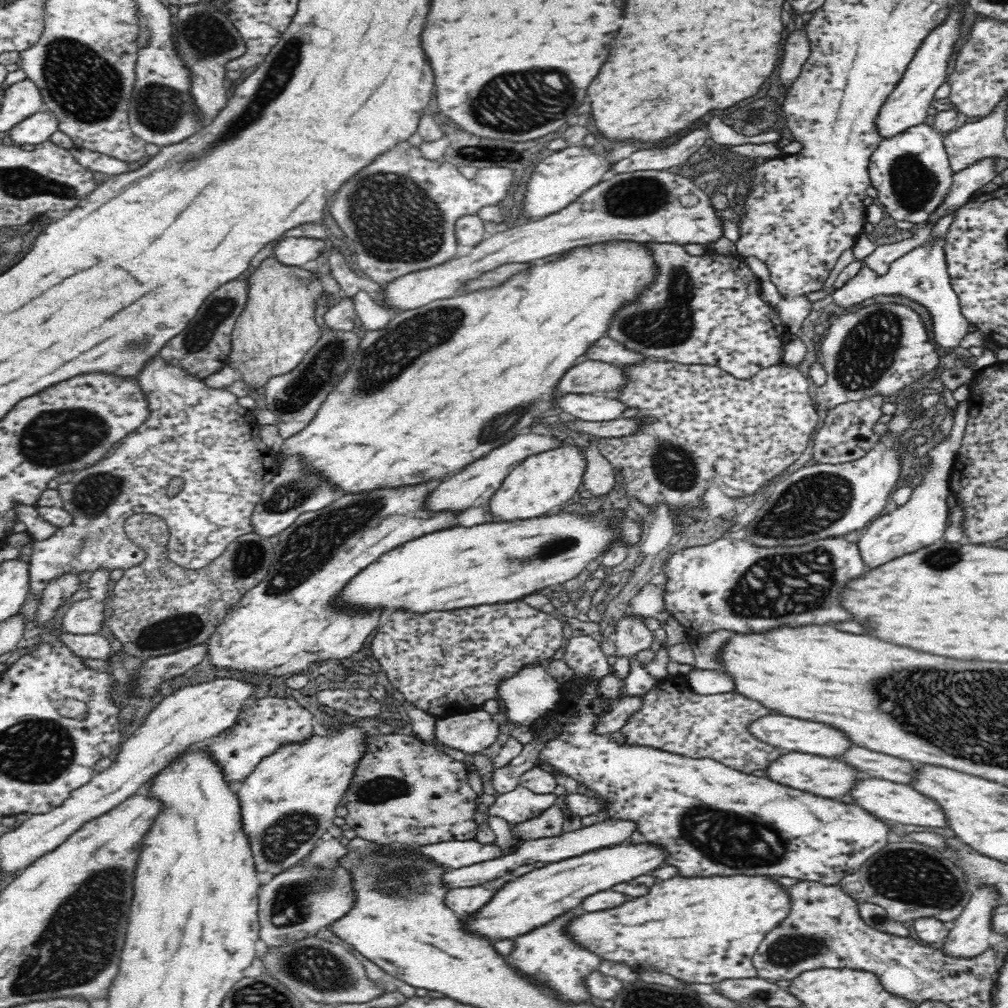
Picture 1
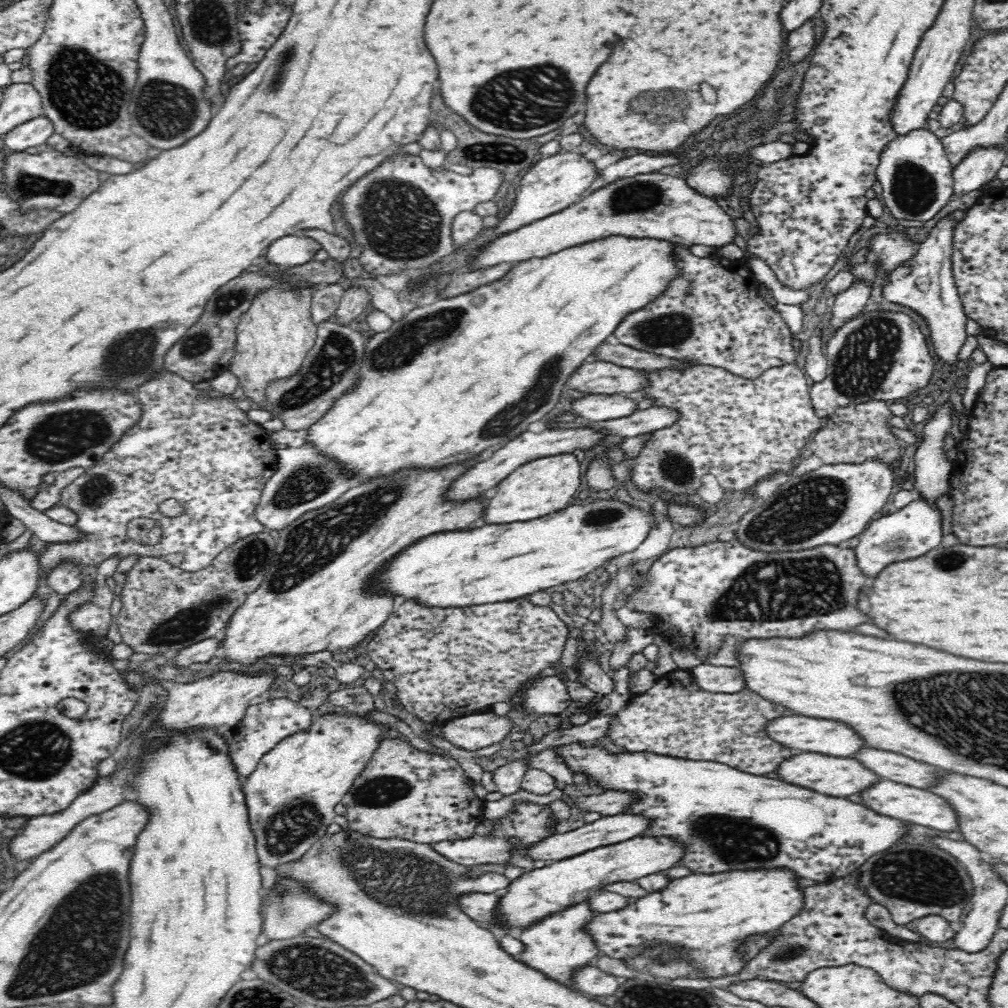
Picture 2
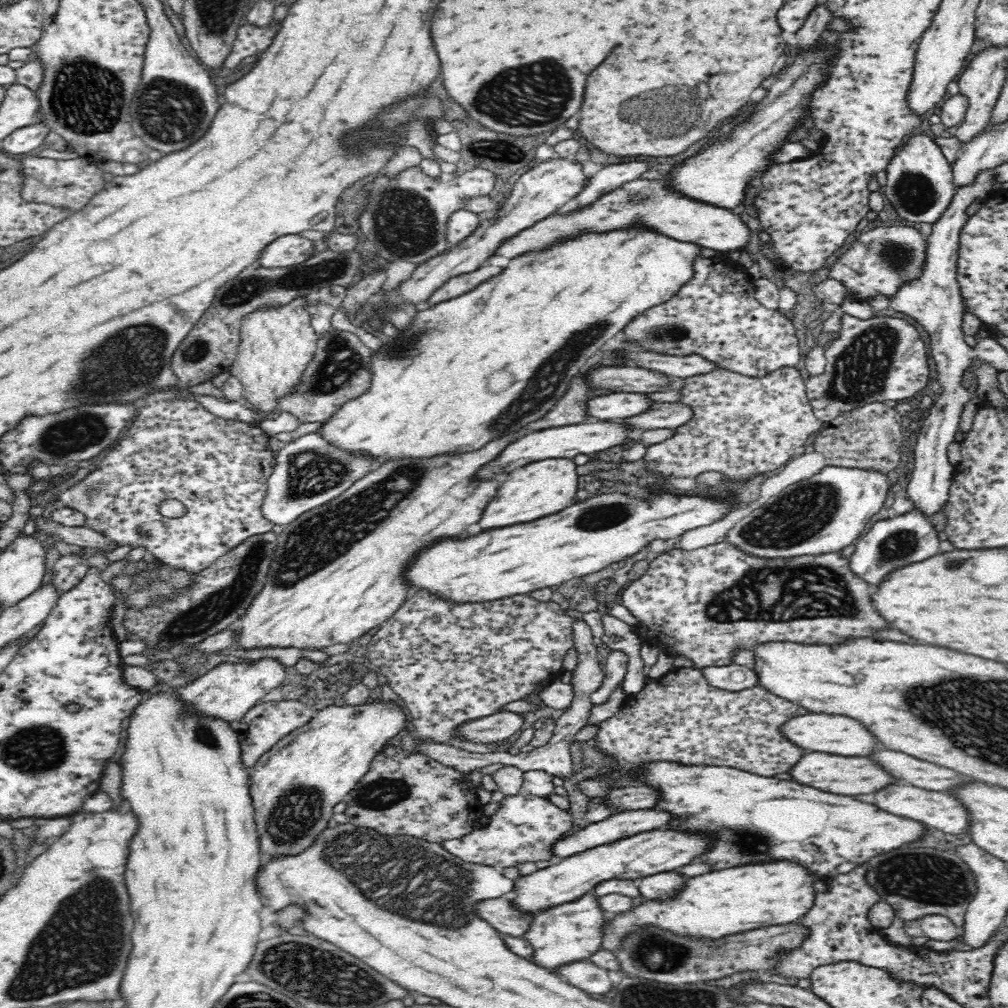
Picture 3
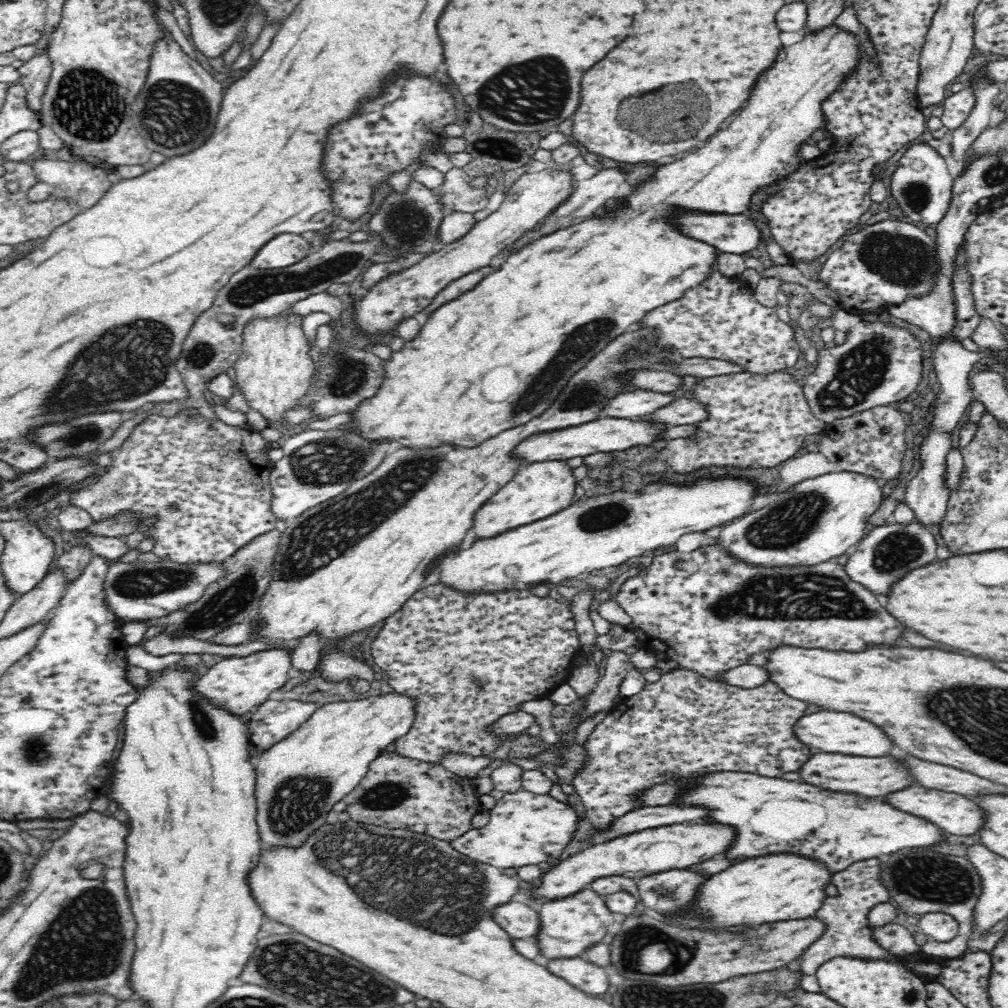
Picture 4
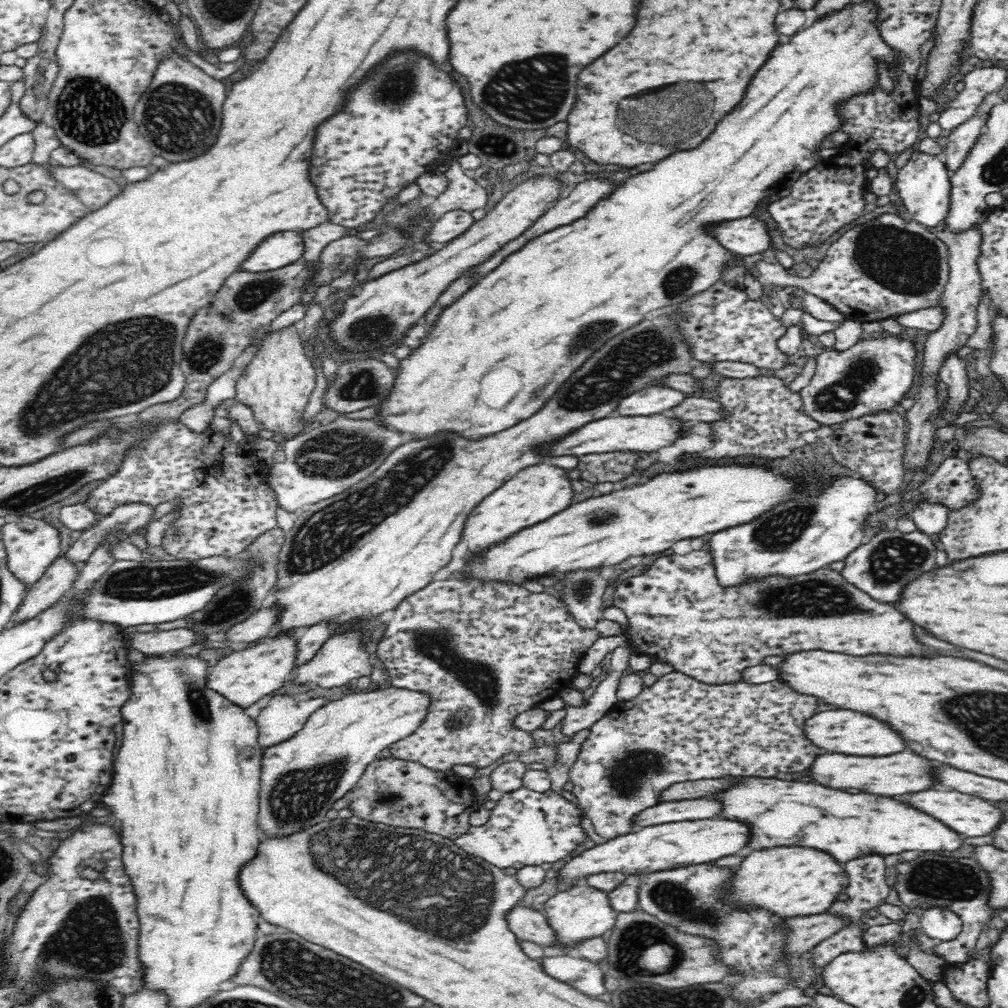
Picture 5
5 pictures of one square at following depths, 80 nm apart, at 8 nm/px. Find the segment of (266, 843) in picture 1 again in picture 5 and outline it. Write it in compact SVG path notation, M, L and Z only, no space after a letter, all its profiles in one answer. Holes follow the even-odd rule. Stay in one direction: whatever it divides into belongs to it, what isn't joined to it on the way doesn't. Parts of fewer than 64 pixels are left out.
M388 686L382 689L372 687L360 693L346 694L343 698L328 702L310 716L300 732L292 738L265 748L262 758L261 799L258 826L267 836L274 832L296 832L318 824L326 818L326 812L333 808L333 802L345 796L360 780L366 767L390 744L414 734L425 723L434 702L432 694L424 689Z

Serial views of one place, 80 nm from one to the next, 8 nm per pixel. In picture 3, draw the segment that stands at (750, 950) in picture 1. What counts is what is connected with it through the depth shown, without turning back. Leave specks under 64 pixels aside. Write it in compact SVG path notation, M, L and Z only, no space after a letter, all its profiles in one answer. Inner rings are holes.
M772 860L756 862L756 864L744 864L692 877L688 880L688 886L682 890L682 896L678 896L674 902L670 902L670 904L644 902L640 908L637 906L628 914L610 918L609 924L606 924L605 927L602 947L614 952L617 949L619 940L626 932L650 923L664 929L668 928L672 932L717 939L735 932L763 926L799 922L811 912L817 902L817 892L814 884L818 880L822 879L819 879L816 873L812 873L805 865L792 860Z

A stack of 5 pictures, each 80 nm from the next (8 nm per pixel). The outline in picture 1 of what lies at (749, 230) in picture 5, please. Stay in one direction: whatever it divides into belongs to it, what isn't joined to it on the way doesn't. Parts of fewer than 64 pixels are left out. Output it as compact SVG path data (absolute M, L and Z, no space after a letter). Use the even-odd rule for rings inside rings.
M638 170L605 177L600 183L578 197L572 204L541 219L533 219L504 232L498 232L473 247L467 256L450 259L438 266L405 274L386 284L386 303L405 310L420 308L433 300L447 299L458 294L457 288L468 279L476 278L501 264L543 261L582 245L611 240L633 240L643 243L668 243L685 245L712 244L724 238L724 222L708 194L692 184L692 178L662 170Z

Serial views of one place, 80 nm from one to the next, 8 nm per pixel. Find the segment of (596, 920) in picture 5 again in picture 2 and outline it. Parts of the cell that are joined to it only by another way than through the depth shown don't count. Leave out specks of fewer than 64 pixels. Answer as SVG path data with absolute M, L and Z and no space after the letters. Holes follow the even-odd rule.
M586 898L586 900L580 902L580 904L570 905L568 908L560 910L560 912L554 912L554 914L546 915L540 920L534 921L515 934L518 939L526 943L526 950L519 956L522 956L522 960L526 960L526 964L534 964L532 967L546 972L548 976L554 976L554 980L562 980L564 984L568 984L566 980L572 978L574 969L582 965L592 964L592 960L594 960L596 954L598 954L596 940L592 937L591 930L587 930L587 926L592 924L592 920L596 918L597 914L598 913L591 908L589 898Z

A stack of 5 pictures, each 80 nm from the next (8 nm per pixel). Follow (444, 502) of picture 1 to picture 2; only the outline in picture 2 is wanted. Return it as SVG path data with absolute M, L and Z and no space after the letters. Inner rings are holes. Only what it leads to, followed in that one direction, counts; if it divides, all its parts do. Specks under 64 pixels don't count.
M578 426L578 428L548 428L540 434L525 431L517 438L514 438L504 448L493 451L491 457L482 462L478 462L474 468L470 468L464 476L458 479L458 488L454 488L454 494L458 496L474 496L474 492L484 492L498 485L502 479L505 479L514 470L523 464L546 458L546 456L558 456L562 454L574 454L576 450L589 451L611 438L609 430L599 430L599 428L588 428L588 426Z

